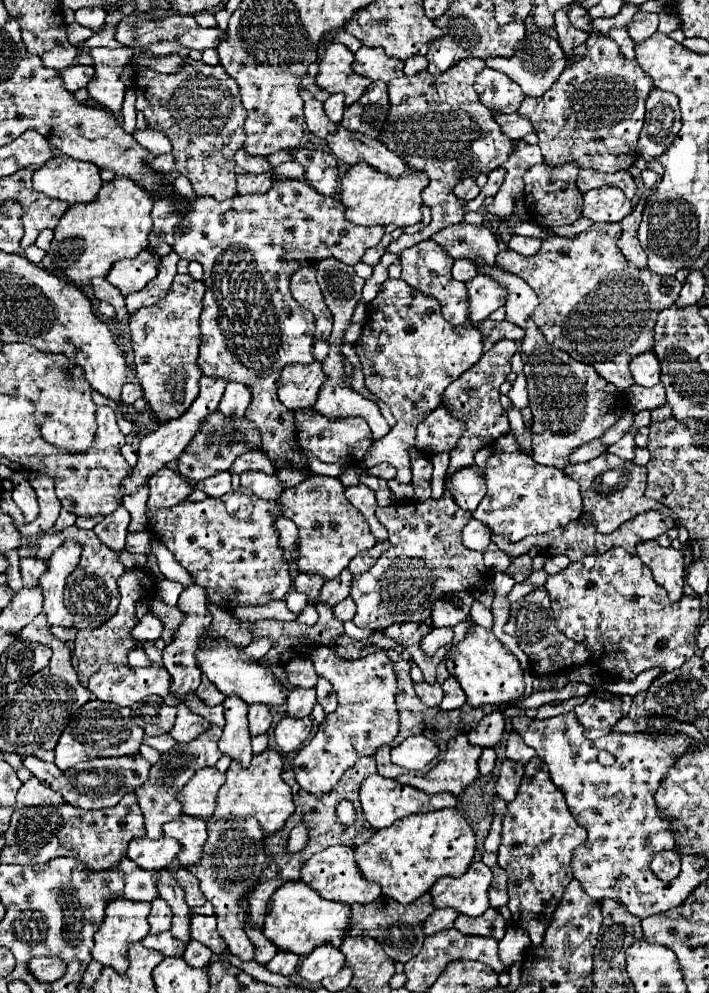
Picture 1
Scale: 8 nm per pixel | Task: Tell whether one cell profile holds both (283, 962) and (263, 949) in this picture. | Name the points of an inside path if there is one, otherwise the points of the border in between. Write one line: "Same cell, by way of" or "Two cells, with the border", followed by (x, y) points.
Two cells, with the border (266, 966), (274, 958), (274, 955), (276, 955), (276, 953), (279, 950)

